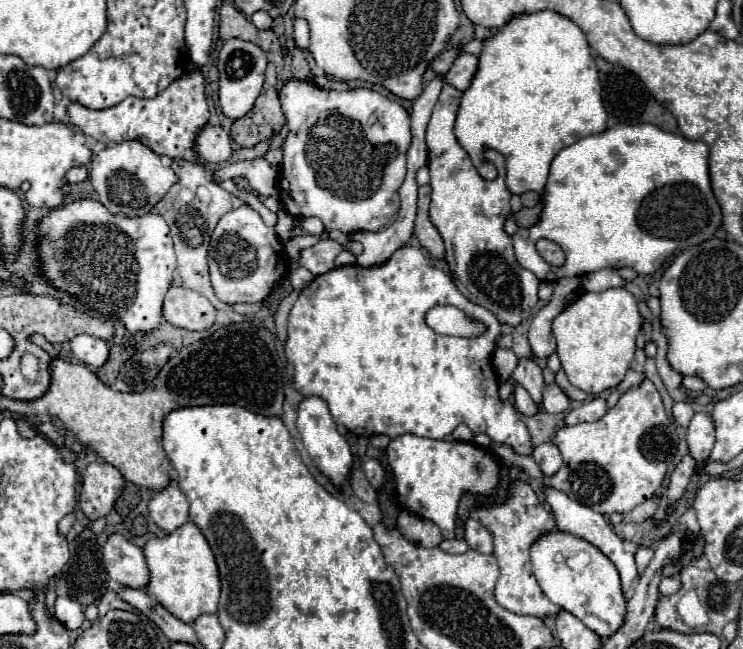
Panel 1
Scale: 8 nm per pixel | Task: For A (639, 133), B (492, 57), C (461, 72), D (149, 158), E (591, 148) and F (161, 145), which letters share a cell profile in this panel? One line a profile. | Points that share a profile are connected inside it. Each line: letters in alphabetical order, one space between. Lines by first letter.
A E
B
C
D
F

